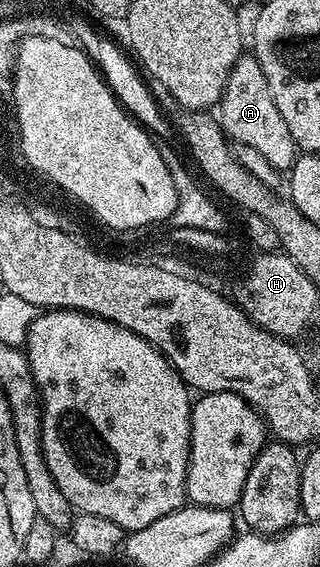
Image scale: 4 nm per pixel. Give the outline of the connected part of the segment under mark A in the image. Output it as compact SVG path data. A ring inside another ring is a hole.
M252 55L239 57L232 67L222 100L216 106L216 117L231 142L260 151L260 155L264 155L264 159L268 159L268 163L279 171L293 169L300 150L292 135L288 135L284 118L280 111L276 111L276 99L272 99L272 91L268 91L268 79L264 79L264 71Z

